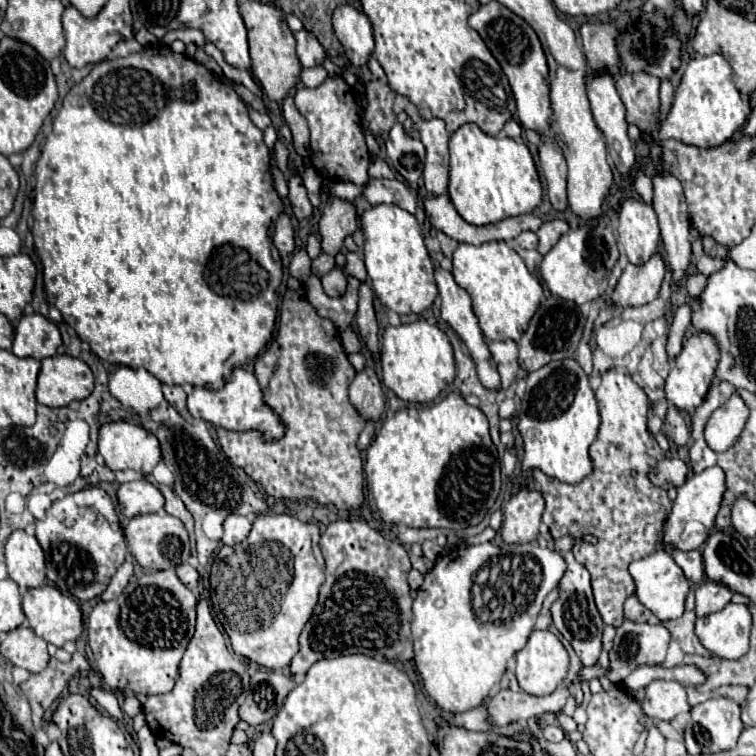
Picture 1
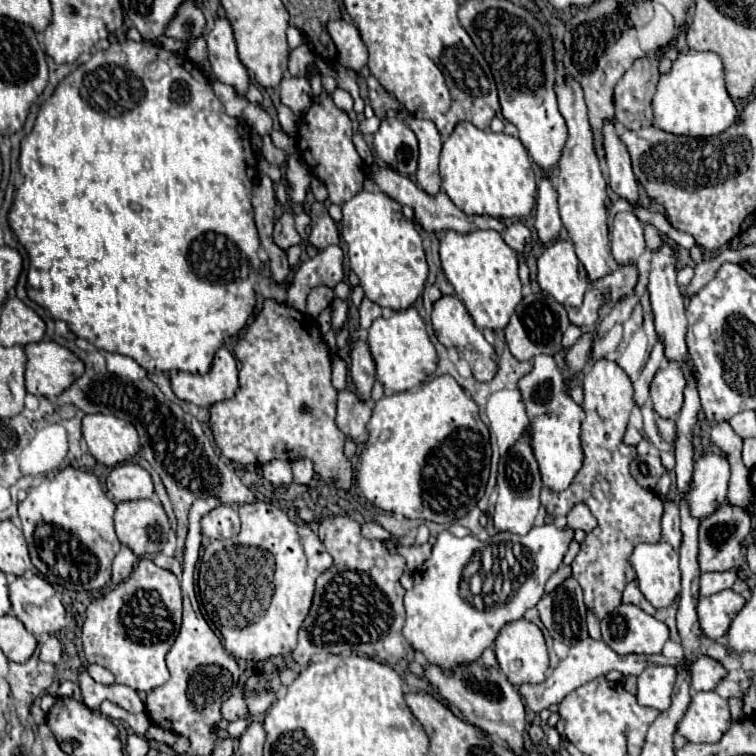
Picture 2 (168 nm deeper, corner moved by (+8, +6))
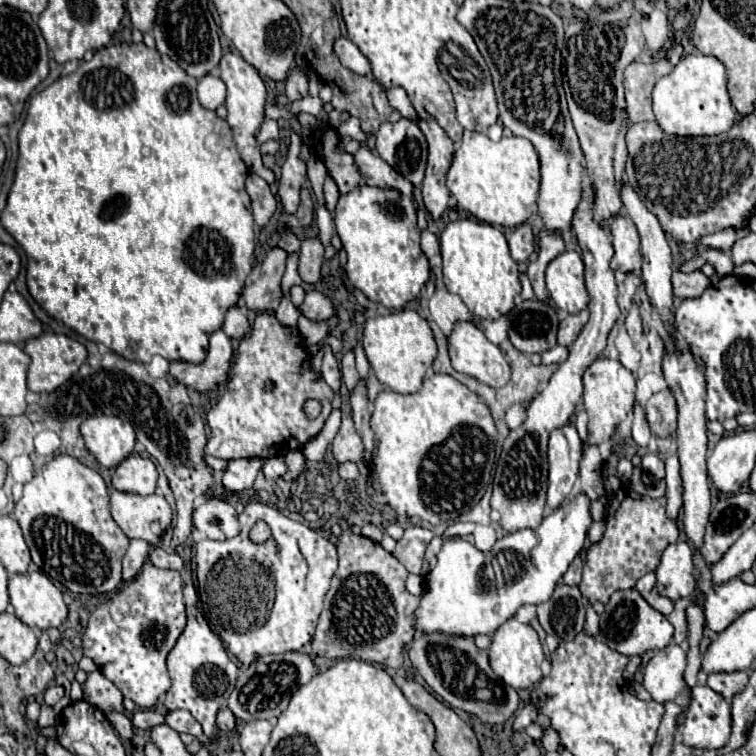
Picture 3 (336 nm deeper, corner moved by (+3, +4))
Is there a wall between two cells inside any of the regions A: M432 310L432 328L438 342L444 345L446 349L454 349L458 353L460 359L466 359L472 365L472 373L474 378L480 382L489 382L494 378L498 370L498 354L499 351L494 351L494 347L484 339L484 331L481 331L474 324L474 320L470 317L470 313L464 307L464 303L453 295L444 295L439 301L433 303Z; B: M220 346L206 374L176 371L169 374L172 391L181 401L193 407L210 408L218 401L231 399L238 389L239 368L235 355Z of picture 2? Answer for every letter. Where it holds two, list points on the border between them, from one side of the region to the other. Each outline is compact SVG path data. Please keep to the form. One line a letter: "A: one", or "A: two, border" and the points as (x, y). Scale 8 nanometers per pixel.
A: one
B: one

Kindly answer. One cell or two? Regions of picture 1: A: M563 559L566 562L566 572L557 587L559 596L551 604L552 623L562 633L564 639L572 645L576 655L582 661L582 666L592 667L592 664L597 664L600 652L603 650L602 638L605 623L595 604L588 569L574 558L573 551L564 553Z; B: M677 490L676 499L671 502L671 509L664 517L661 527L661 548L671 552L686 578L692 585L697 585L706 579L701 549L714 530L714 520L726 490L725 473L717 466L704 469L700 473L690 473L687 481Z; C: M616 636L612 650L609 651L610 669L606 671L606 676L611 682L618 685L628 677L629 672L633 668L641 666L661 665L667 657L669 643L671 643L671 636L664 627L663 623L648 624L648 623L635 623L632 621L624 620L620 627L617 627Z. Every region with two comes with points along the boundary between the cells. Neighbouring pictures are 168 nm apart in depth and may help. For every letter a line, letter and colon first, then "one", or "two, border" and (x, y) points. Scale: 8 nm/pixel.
A: one
B: two, border (700, 550), (684, 551), (674, 549), (671, 552)
C: one

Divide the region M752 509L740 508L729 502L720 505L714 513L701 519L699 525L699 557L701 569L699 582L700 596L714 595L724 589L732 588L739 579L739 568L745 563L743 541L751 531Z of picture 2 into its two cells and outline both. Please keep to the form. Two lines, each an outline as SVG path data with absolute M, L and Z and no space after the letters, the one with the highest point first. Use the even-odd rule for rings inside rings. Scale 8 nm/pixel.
M729 502L720 505L714 513L701 519L699 525L699 557L701 572L724 572L728 569L740 568L745 563L743 541L751 531L752 509L740 508Z
M739 568L728 569L724 572L701 572L699 582L700 596L714 595L724 589L732 588L739 579Z

